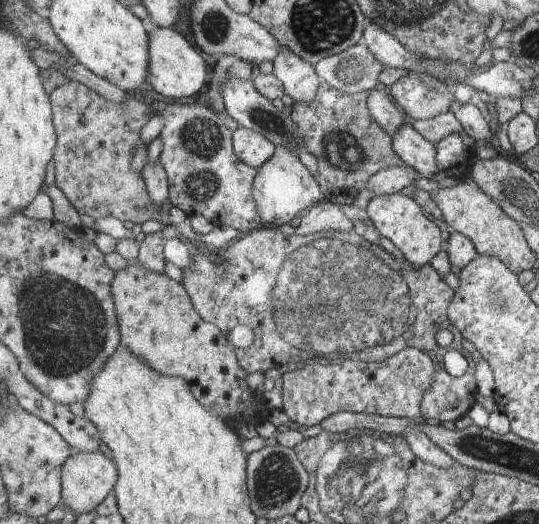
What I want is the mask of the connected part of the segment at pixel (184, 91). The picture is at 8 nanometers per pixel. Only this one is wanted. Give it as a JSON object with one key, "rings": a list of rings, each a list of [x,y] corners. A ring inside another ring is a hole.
{"rings":[[[151,27],[149,29],[150,63],[147,82],[163,96],[178,99],[178,97],[195,97],[196,93],[208,81],[208,65],[206,55],[196,44],[190,43],[182,33],[173,27]]]}

